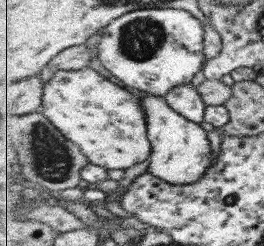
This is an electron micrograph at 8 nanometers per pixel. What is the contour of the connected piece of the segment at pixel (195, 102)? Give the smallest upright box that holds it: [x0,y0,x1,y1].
[166,84,208,124]

